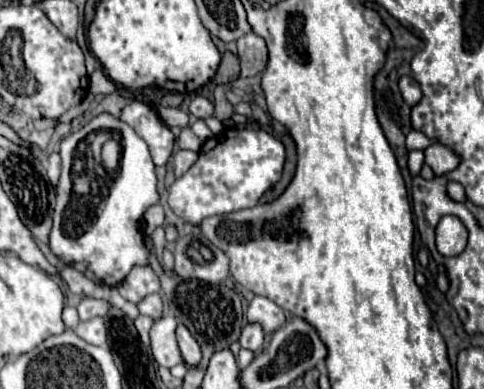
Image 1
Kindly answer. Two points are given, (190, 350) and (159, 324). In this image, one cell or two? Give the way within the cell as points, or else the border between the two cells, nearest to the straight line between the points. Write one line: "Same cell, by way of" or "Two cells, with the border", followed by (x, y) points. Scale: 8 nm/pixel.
Two cells, with the border (179, 324), (176, 329), (176, 337), (180, 353), (182, 354), (183, 362)

